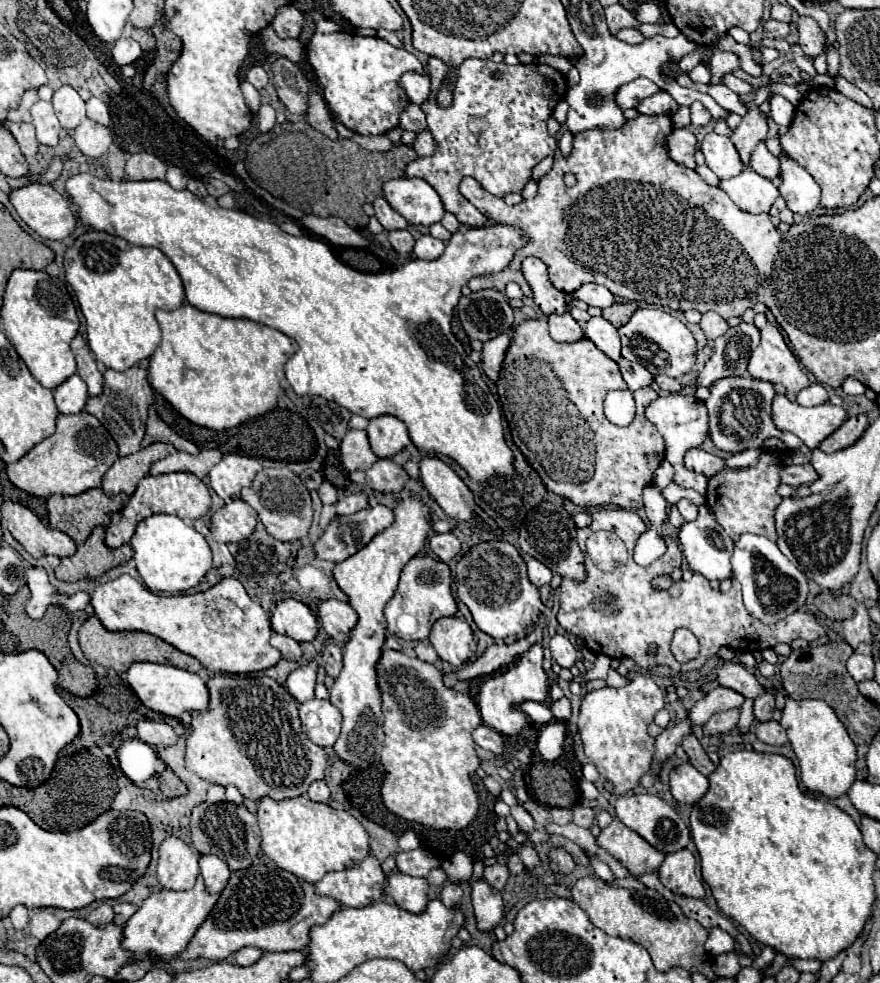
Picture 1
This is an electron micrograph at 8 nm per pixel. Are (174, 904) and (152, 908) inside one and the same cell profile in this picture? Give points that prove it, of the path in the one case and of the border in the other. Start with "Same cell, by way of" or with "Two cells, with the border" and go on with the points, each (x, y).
Same cell, by way of (164, 909)

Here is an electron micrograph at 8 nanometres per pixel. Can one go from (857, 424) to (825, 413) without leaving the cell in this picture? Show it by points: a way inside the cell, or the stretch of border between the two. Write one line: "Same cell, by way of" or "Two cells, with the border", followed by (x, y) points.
Two cells, with the border (818, 447), (828, 436), (830, 436), (830, 434), (833, 434), (840, 426), (842, 426), (842, 424), (847, 420), (848, 416)

